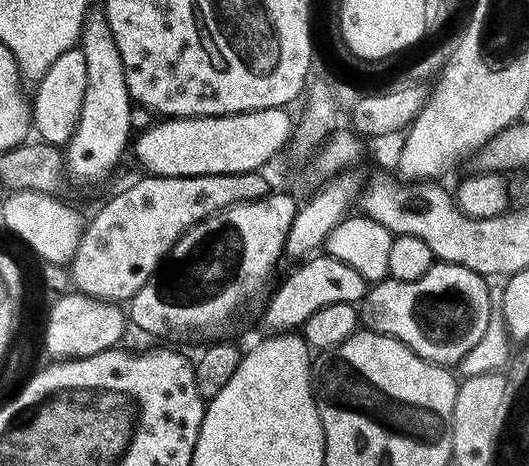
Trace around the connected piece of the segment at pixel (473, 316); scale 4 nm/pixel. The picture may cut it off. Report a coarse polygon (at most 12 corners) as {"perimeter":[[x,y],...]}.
{"perimeter":[[435,262],[387,277],[360,304],[365,330],[458,365],[488,327],[489,282]]}

